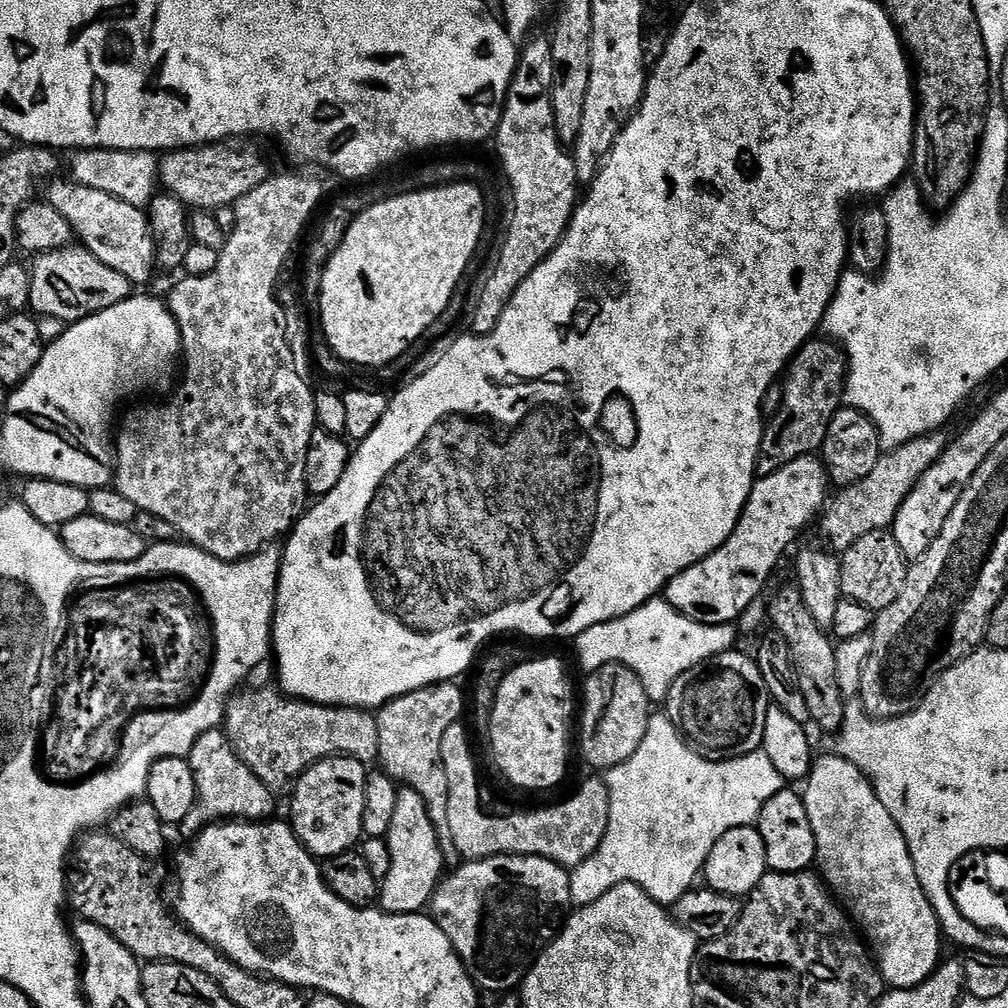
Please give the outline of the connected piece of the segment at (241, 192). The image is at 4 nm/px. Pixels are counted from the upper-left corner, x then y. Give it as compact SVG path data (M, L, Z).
M229 138L218 144L202 144L199 148L177 148L165 152L159 157L159 187L172 193L192 210L215 210L220 206L236 205L242 197L250 194L250 190L254 190L254 186L262 186L270 175L268 160L256 144L259 143L252 138Z

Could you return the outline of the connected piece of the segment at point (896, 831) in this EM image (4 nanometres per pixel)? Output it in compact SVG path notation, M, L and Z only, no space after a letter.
M835 754L824 756L821 760L819 757L813 763L812 771L803 785L802 795L816 839L816 864L819 875L838 897L839 903L874 949L874 959L885 985L893 989L916 988L929 980L942 963L940 919L936 917L936 911L930 906L918 882L918 874L914 870L914 862L906 846L906 838L898 822L890 818L890 810L882 806L882 802L876 797L876 791L872 789L872 784L861 774L858 766Z

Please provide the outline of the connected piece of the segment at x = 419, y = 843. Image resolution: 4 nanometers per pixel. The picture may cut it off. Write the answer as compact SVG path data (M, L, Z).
M401 787L399 791L394 822L390 822L386 837L392 851L392 865L390 874L386 874L380 885L378 897L379 907L390 914L423 911L436 893L436 885L440 883L446 868L434 822L430 822L430 814L426 814L426 802L422 802L414 790Z

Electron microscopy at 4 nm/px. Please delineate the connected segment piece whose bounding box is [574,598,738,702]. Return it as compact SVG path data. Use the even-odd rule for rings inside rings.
M653 598L638 606L622 618L614 618L605 624L590 626L581 636L575 637L576 656L585 673L596 672L607 664L625 664L646 686L648 699L667 701L670 686L686 670L706 662L723 652L733 651L732 644L738 637L738 628L731 624L703 624L683 616L668 605L663 598Z

